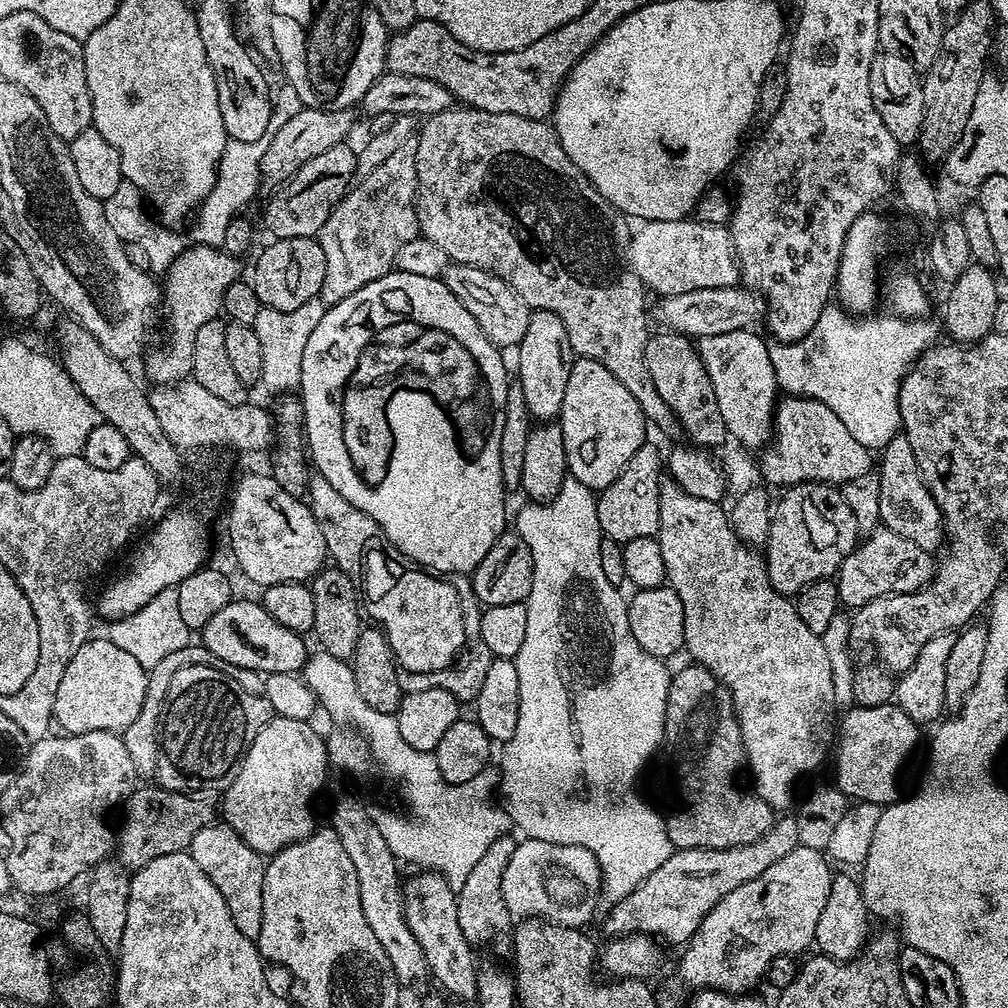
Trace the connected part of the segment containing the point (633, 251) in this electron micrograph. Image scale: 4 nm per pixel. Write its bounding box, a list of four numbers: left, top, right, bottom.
[626,218,740,297]

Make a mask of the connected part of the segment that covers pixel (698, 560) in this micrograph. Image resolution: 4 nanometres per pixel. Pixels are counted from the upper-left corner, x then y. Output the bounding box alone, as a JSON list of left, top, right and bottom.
[659,478,838,810]

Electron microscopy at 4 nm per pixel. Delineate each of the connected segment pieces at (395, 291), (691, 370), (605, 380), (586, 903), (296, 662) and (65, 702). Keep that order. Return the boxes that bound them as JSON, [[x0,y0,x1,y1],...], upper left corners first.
[[298,270,510,574],[646,330,729,450],[558,359,646,490],[502,839,601,929],[202,598,310,674],[52,638,148,734]]

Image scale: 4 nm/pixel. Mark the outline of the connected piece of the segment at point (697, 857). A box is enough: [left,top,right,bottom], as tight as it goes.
[608,819,801,946]

